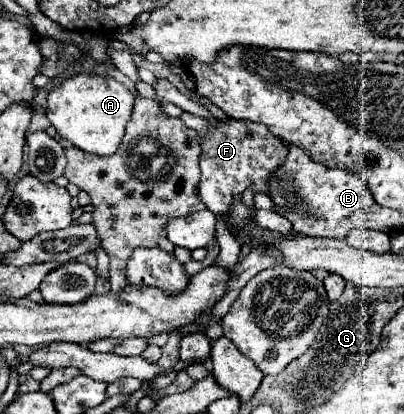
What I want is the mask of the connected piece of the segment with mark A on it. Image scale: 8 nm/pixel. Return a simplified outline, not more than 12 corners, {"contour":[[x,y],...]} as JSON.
{"contour":[[73,75],[47,119],[77,149],[117,153],[135,97],[115,79]]}

